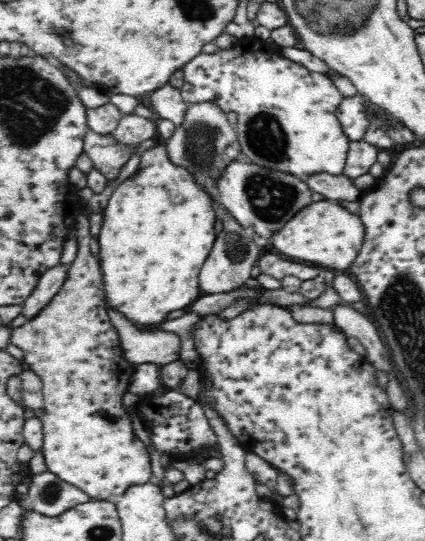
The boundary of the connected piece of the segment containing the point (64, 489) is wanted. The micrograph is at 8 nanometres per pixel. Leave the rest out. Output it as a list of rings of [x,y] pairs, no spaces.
[[[50,471],[35,475],[26,472],[26,475],[30,478],[28,502],[31,510],[50,518],[58,517],[69,508],[92,500],[80,488],[64,482]]]

